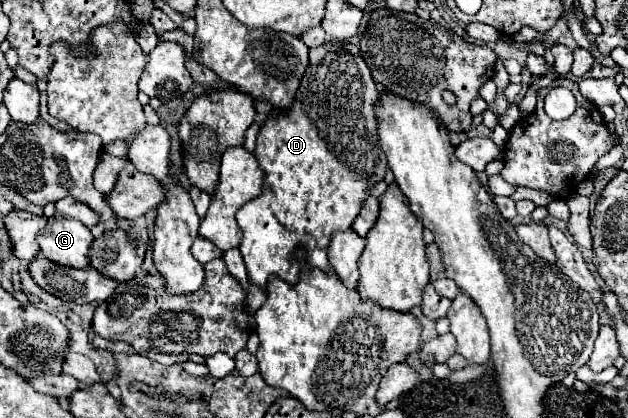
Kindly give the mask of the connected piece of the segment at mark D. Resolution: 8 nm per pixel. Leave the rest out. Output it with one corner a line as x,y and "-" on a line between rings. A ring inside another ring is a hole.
327,40
323,42
321,46
317,48
309,48
309,66
301,78
301,86
293,98
293,104
289,110
273,110
261,124
259,128
259,134
257,134
257,148
255,148
255,158
261,166
261,170
265,172
265,180
263,180
263,190
257,198
253,198
251,202
247,202
243,208
239,208
239,212
235,214
235,220
243,232
243,240
239,244
239,250
243,254
243,260
245,260
245,266
247,266
247,274
249,278
259,284
261,288
265,288
267,284
267,278
271,274
283,278
285,282
291,282
295,284
297,278
299,278
299,264
297,260
293,258
293,252
301,246
305,248
307,252
307,264
309,266
315,266
315,268
321,268
321,270
329,270
329,260
327,260
327,246
329,246
329,236
337,230
349,230
357,212
361,210
361,204
365,200
365,196
369,194
369,190
379,182
383,180
383,174
387,170
387,158
379,146
379,136
377,136
377,118
375,118
375,112
373,112
373,104
377,104
379,100
379,90
377,90
377,84
373,84
373,76
369,72
369,66
365,64
363,56
361,56
361,50
359,50
359,44
353,44
349,40
345,42
339,42
339,40

